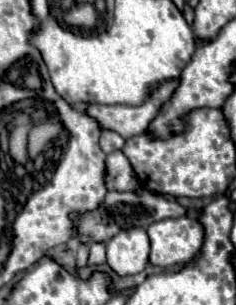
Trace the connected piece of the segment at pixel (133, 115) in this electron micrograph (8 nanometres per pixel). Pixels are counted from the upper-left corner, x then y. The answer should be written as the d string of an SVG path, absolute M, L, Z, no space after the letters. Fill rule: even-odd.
M165 81L159 89L151 91L147 101L141 107L131 107L131 105L89 105L85 109L91 119L99 123L101 129L109 129L119 133L123 139L141 135L147 125L153 121L157 115L159 107L171 97L171 93L177 89L177 81Z

